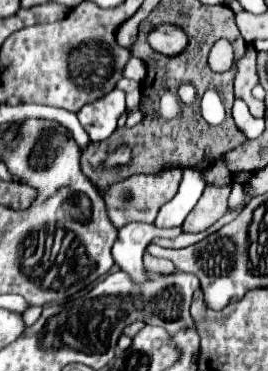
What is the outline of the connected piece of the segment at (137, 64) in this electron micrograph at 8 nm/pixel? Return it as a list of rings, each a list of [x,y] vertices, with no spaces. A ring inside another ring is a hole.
[[[129,59],[125,69],[123,69],[123,77],[129,77],[129,79],[135,79],[137,83],[141,83],[141,79],[145,77],[145,63],[141,59]]]

